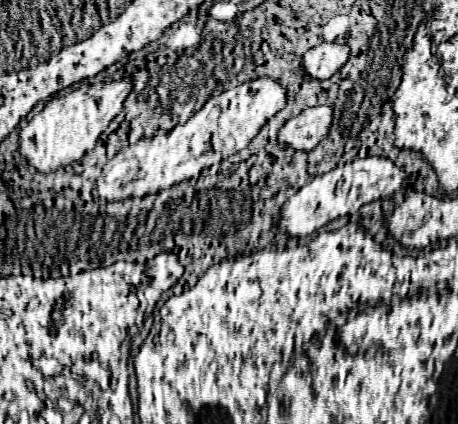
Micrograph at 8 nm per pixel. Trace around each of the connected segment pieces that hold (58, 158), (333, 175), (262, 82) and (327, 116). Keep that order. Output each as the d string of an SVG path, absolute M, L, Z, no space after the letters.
M124 79L102 85L82 85L80 89L66 93L62 99L50 99L46 107L34 115L26 127L22 127L18 153L40 173L50 173L78 161L96 145L114 115L120 113L130 83L130 79Z
M384 157L354 159L344 167L336 167L324 175L314 177L292 197L288 197L288 201L280 209L278 223L282 231L292 237L308 237L320 227L324 227L326 223L334 221L336 217L352 215L366 203L372 203L376 199L386 199L388 195L402 191L404 179L406 179L406 173L398 169L390 159L384 159Z
M262 77L262 79L254 79L254 81L246 81L230 91L224 91L220 95L214 95L206 101L206 105L192 115L184 125L176 125L170 133L164 135L154 135L152 139L140 139L136 145L130 145L126 149L122 149L120 153L116 153L104 167L100 177L96 179L94 185L94 199L100 201L124 201L130 197L146 197L150 193L158 193L164 189L170 189L172 185L178 185L186 179L198 177L202 169L208 169L212 165L218 165L222 159L242 151L244 147L248 147L248 143L258 135L260 127L272 117L276 115L280 109L284 109L286 105L286 95L284 89L280 87L280 83Z
M320 105L304 109L300 115L288 119L278 131L278 141L296 151L314 149L326 135L332 123L332 107Z

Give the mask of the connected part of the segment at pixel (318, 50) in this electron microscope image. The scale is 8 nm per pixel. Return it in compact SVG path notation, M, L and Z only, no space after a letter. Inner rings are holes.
M322 43L318 47L312 47L302 57L304 73L310 79L330 79L350 57L350 49L346 45L336 43Z

